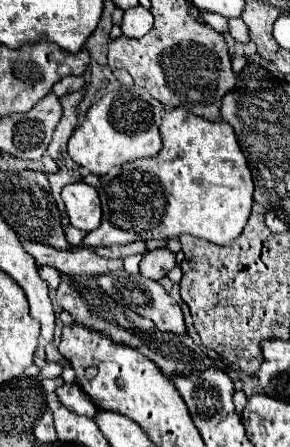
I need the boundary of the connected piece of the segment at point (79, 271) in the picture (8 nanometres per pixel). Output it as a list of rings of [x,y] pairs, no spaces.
[[[23,241],[23,249],[35,259],[35,263],[53,267],[65,275],[101,275],[115,271],[123,265],[121,259],[103,259],[93,249],[75,247],[71,251],[57,251],[55,247],[45,247],[41,243]]]

